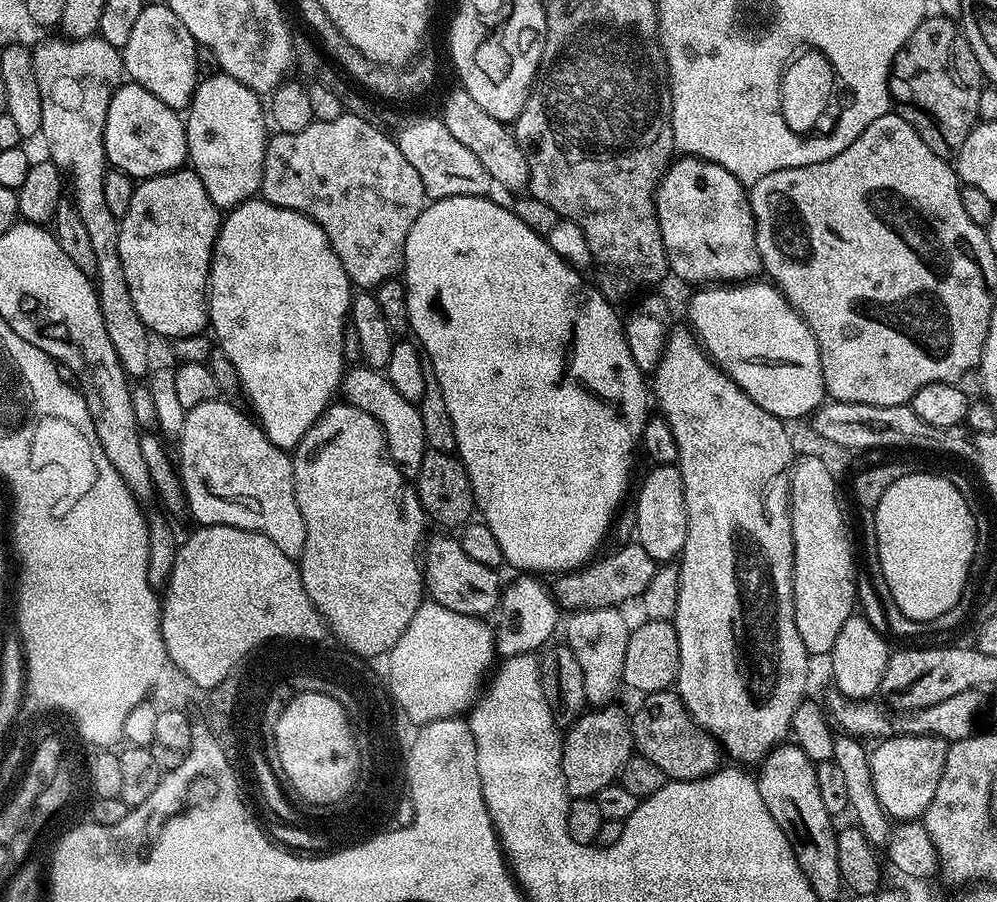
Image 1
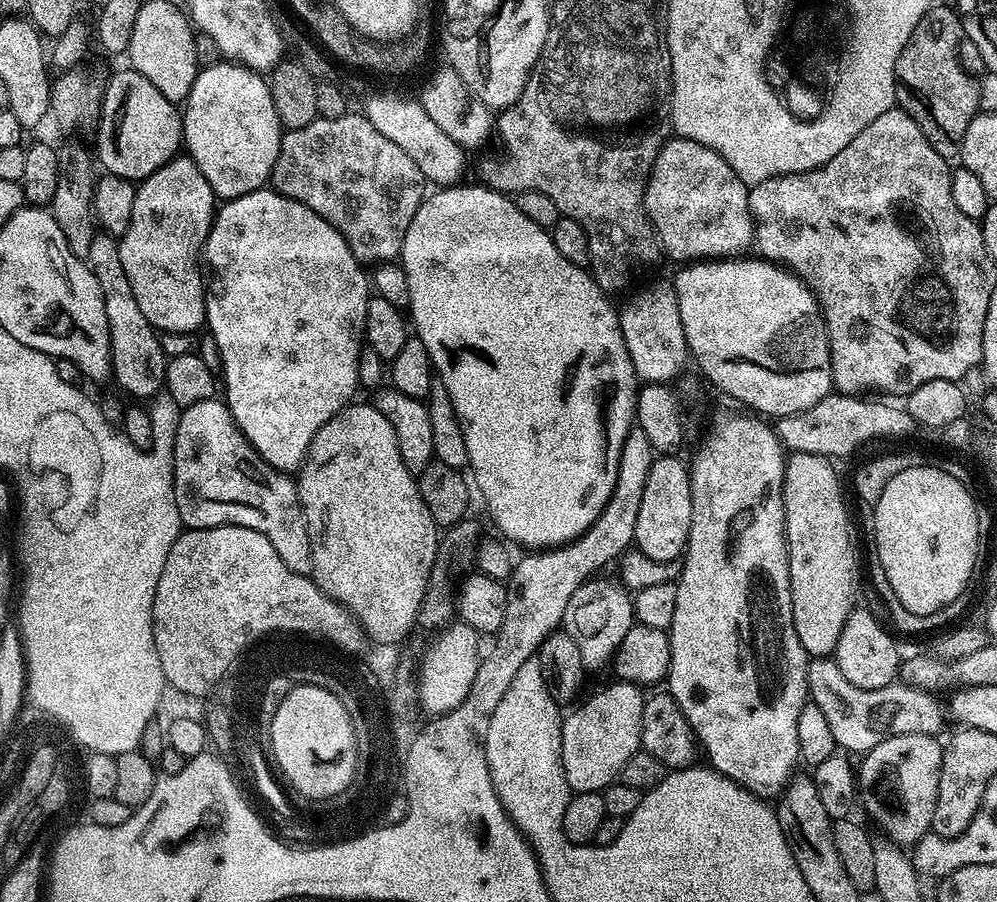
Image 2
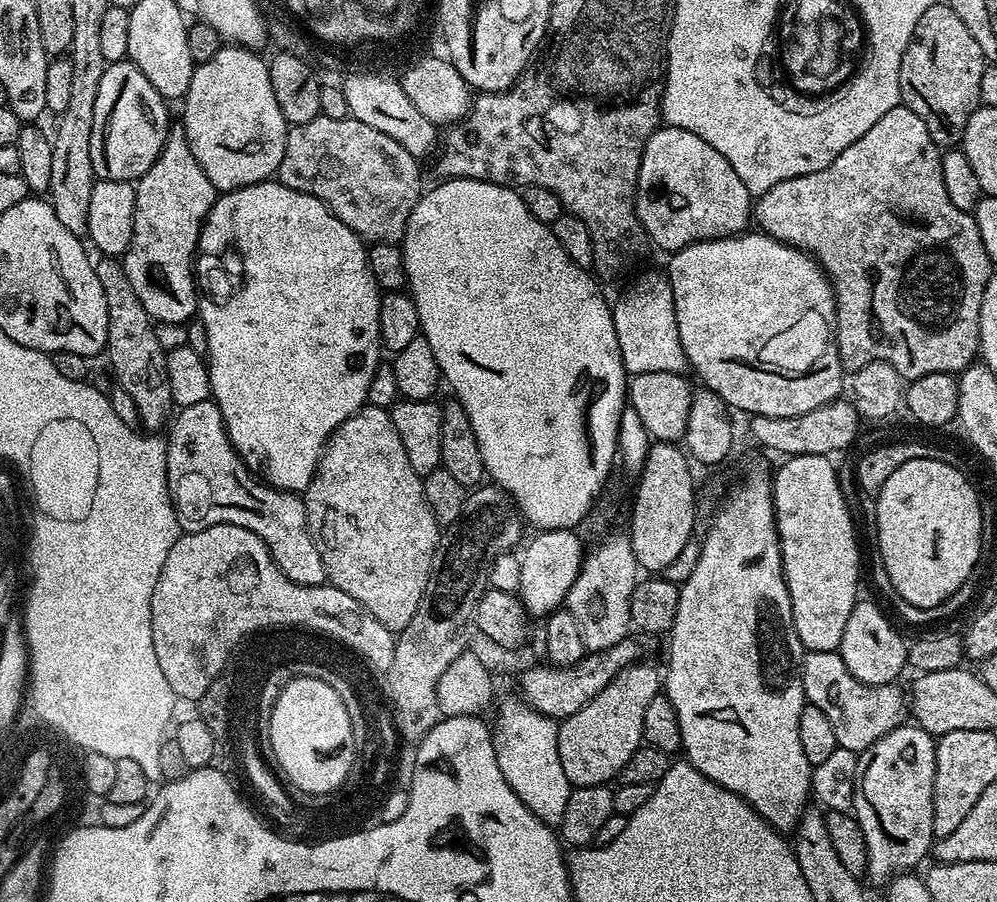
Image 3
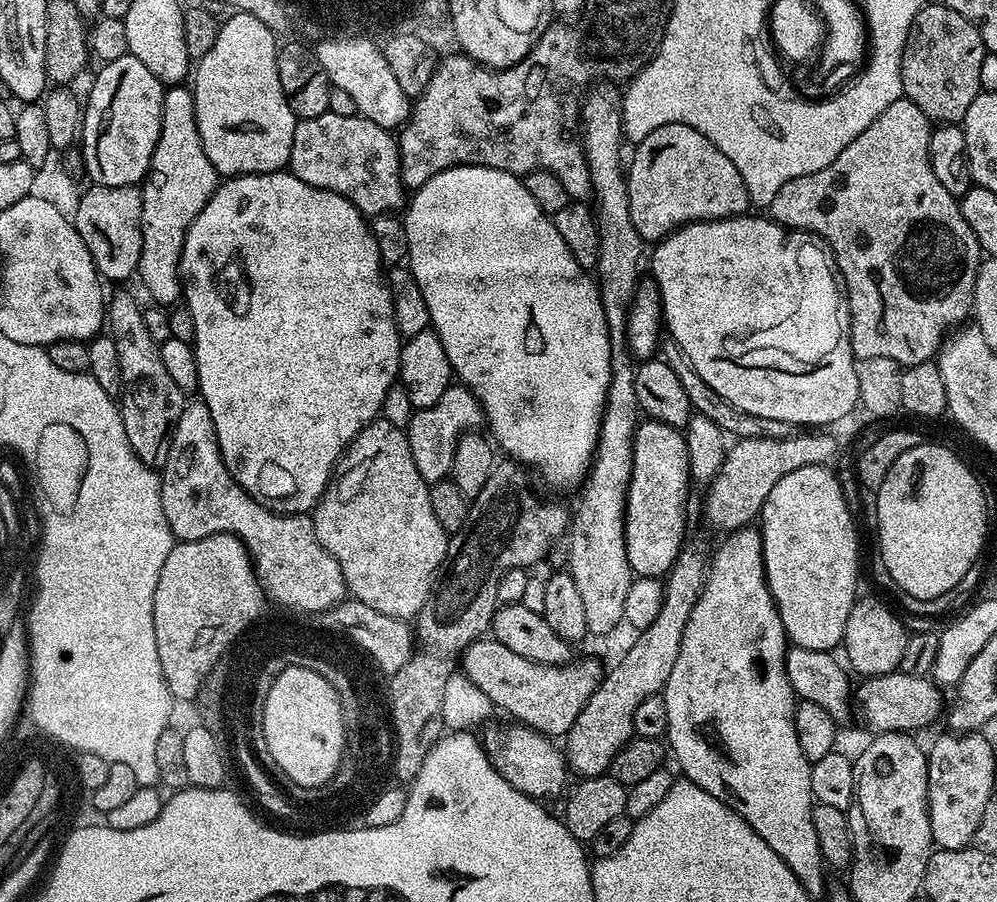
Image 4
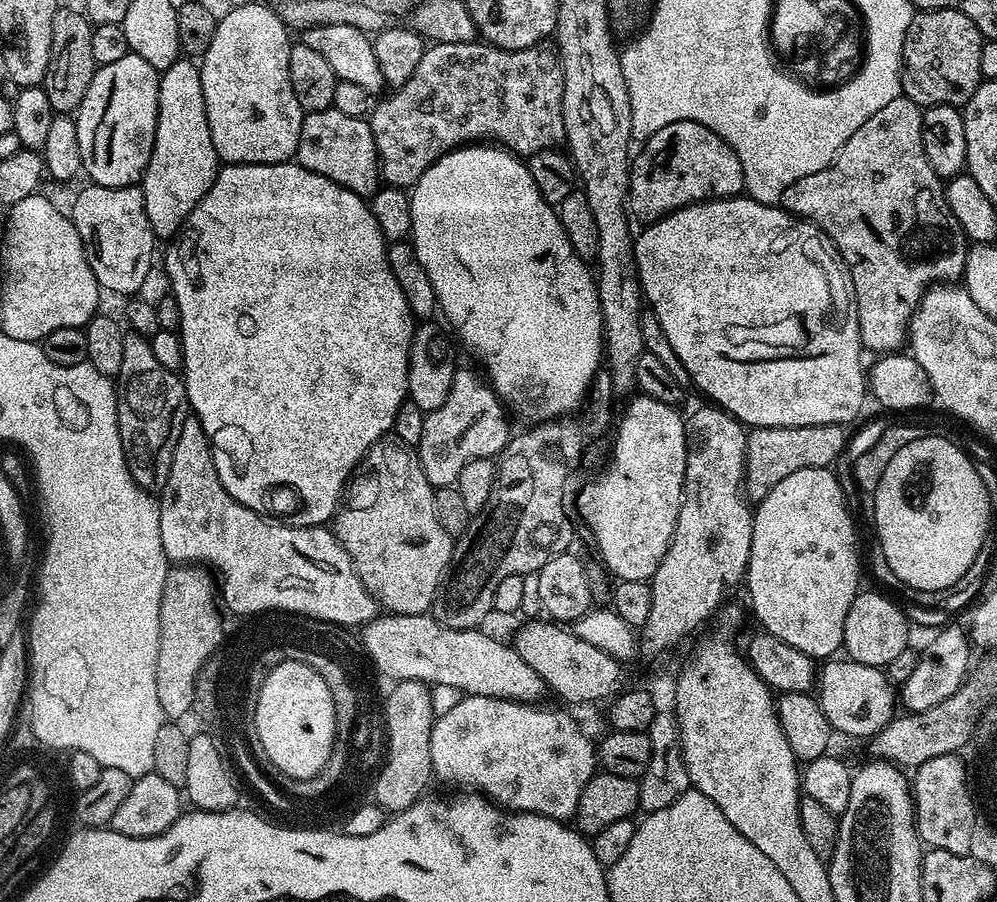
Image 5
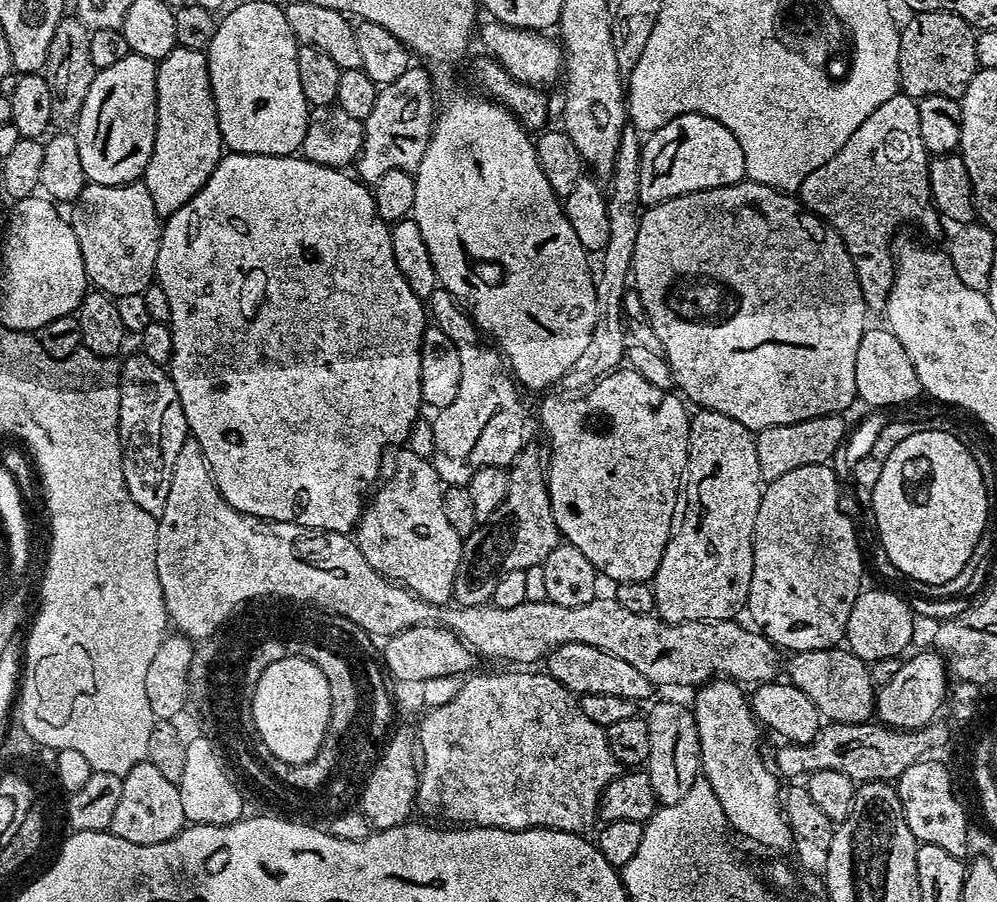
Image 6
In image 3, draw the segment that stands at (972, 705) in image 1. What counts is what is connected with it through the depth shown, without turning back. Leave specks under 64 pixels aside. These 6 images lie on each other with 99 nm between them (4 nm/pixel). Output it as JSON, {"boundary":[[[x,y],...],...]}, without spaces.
{"boundary":[[[805,651],[804,659],[800,662],[800,673],[802,674],[805,701],[818,706],[818,710],[822,710],[822,714],[826,714],[830,726],[834,729],[837,745],[846,750],[857,754],[864,752],[871,744],[878,742],[878,738],[890,734],[890,730],[901,727],[909,719],[910,704],[906,699],[905,689],[903,692],[899,688],[901,686],[899,683],[867,684],[858,678],[854,678],[854,674],[850,674],[850,670],[846,670],[846,662],[842,662],[839,651]]]}

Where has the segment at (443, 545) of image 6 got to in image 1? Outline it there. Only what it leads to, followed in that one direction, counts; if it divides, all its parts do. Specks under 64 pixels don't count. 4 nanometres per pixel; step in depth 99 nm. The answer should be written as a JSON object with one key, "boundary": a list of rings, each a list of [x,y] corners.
{"boundary":[[[347,402],[329,404],[319,418],[312,423],[310,430],[306,430],[304,437],[296,443],[291,458],[294,498],[298,502],[298,510],[302,510],[302,518],[306,522],[306,542],[302,554],[298,558],[302,586],[313,607],[316,608],[316,612],[330,622],[331,629],[335,633],[339,633],[339,636],[343,637],[343,641],[347,641],[347,645],[352,645],[352,648],[357,648],[359,652],[364,653],[384,649],[392,643],[393,639],[396,639],[400,628],[414,618],[414,614],[426,600],[424,573],[421,561],[418,559],[418,549],[422,544],[420,534],[424,530],[424,524],[426,525],[426,517],[424,507],[420,504],[420,499],[416,497],[415,487],[400,473],[399,467],[388,459],[388,453],[384,447],[384,429],[370,414],[366,414],[364,410],[358,410],[353,404]]]}

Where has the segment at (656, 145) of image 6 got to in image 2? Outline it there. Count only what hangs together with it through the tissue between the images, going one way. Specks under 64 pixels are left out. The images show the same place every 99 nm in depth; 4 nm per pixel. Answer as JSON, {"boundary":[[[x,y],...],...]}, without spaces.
{"boundary":[[[669,138],[660,148],[658,158],[654,162],[652,172],[648,175],[648,185],[644,191],[644,209],[648,211],[648,217],[652,223],[652,227],[656,229],[656,234],[660,238],[660,246],[665,257],[668,256],[672,260],[684,260],[683,262],[720,262],[725,258],[736,258],[739,252],[744,252],[754,244],[756,235],[756,225],[752,218],[752,207],[748,201],[750,188],[742,182],[742,178],[738,178],[738,174],[734,174],[734,170],[730,170],[728,163],[722,159],[714,150],[710,150],[706,146],[702,146],[693,140],[682,140],[679,138]]]}

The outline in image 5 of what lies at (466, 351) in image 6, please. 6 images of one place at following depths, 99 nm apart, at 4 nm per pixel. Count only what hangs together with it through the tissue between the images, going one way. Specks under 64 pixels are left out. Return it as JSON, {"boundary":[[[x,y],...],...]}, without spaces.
{"boundary":[[[457,367],[454,386],[450,386],[446,402],[425,415],[418,455],[422,470],[435,489],[453,487],[458,474],[462,474],[470,461],[499,457],[508,445],[509,413],[492,385],[477,372],[472,368]]]}

